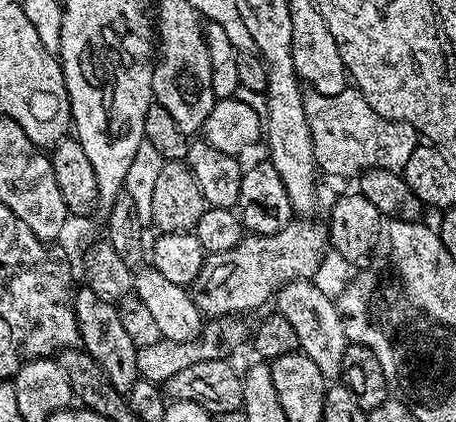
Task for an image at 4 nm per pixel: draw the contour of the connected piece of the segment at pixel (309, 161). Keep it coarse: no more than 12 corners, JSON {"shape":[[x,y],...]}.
{"shape":[[272,71],[267,158],[300,217],[318,168],[296,71]]}

